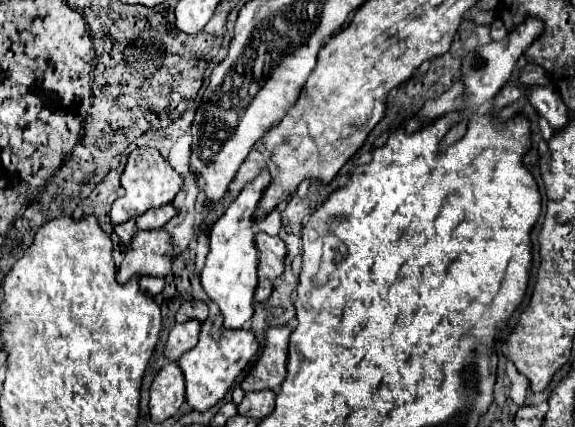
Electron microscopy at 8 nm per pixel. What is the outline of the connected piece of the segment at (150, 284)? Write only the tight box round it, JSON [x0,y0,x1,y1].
[139,277,163,297]

